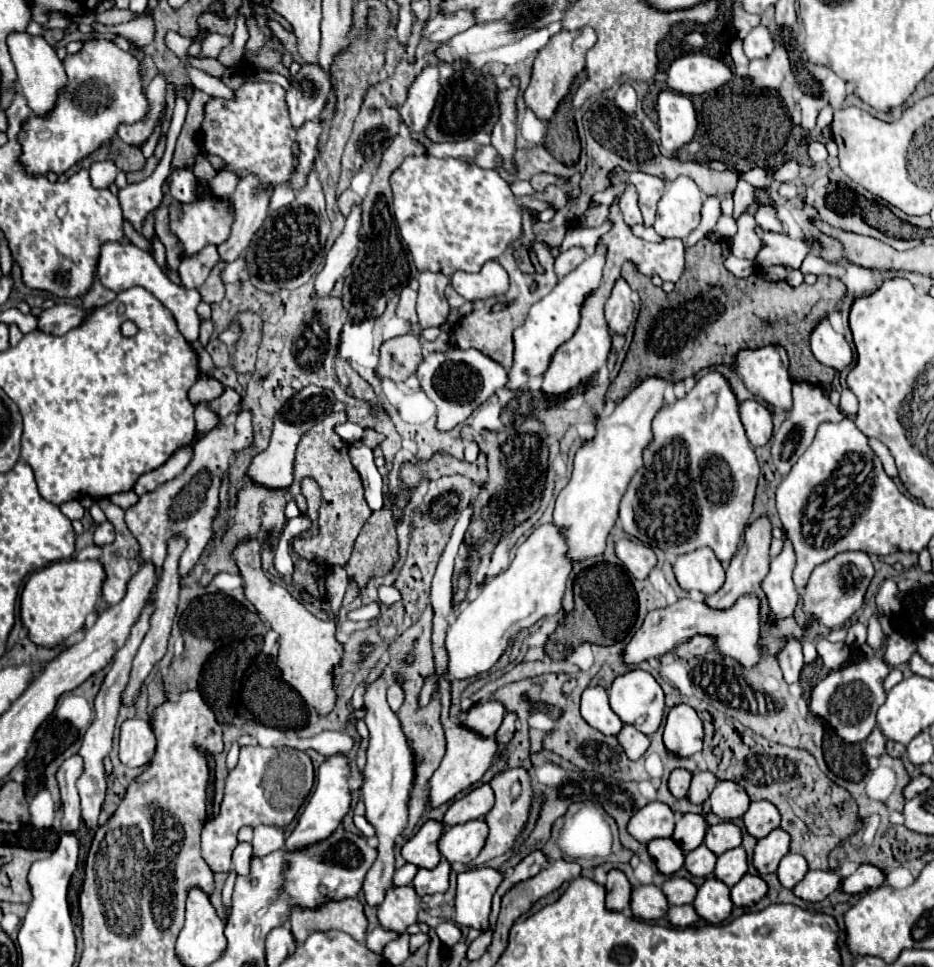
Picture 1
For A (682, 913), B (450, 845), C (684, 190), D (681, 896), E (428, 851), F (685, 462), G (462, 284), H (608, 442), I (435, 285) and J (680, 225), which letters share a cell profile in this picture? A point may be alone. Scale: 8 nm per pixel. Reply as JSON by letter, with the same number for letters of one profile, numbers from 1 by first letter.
{"A":1,"B":2,"C":3,"D":4,"E":5,"F":6,"G":7,"H":8,"I":9,"J":3}

